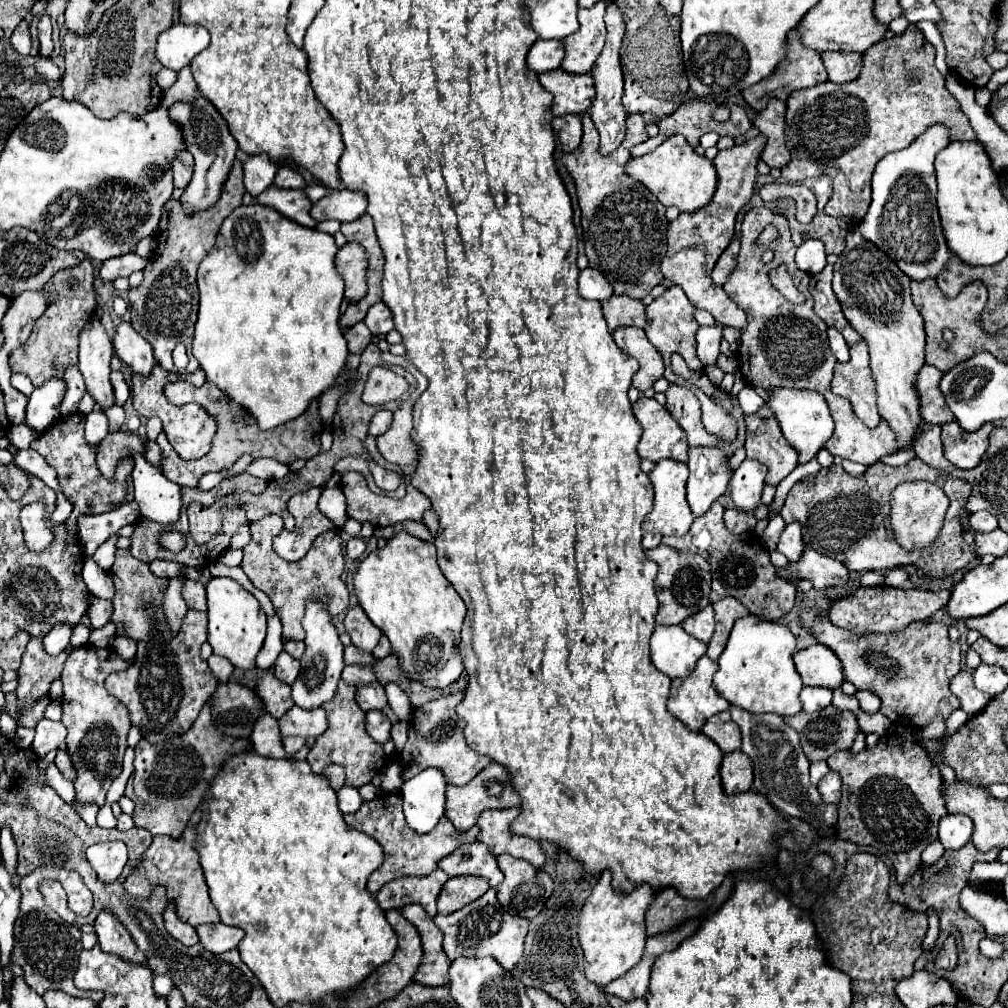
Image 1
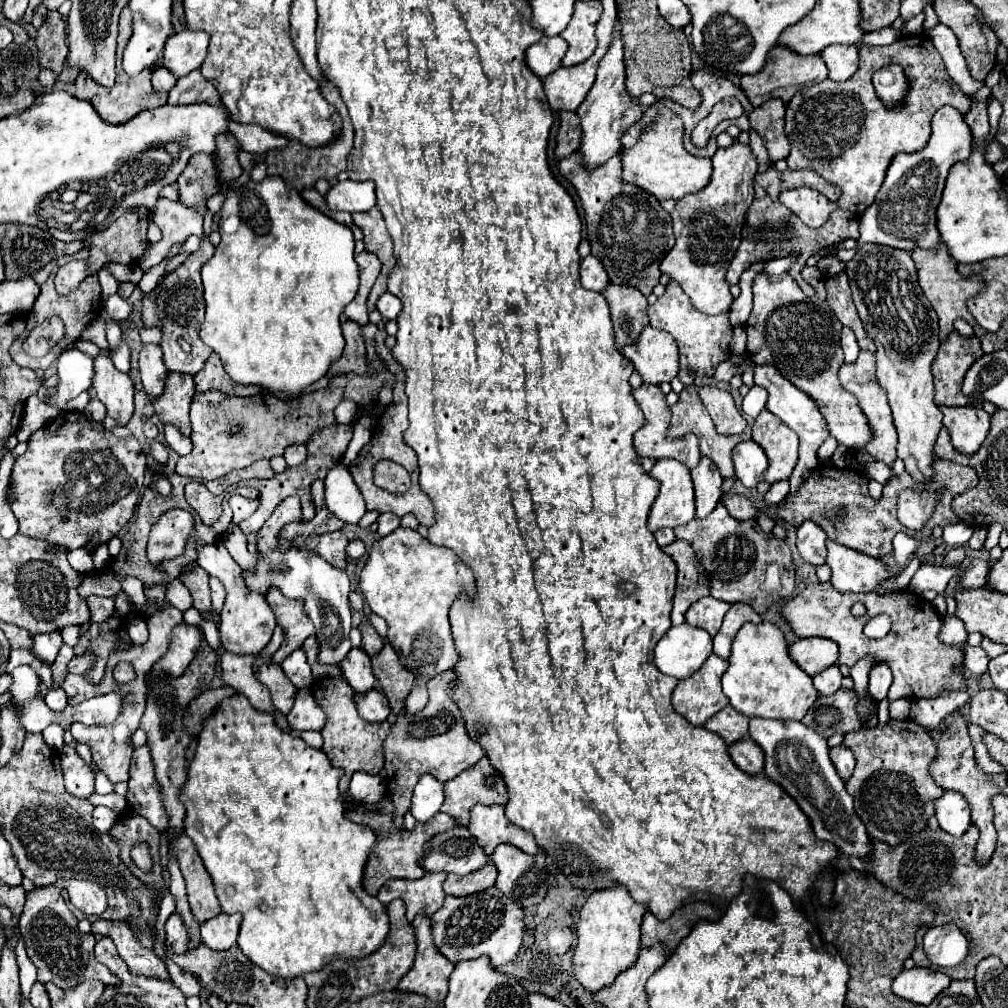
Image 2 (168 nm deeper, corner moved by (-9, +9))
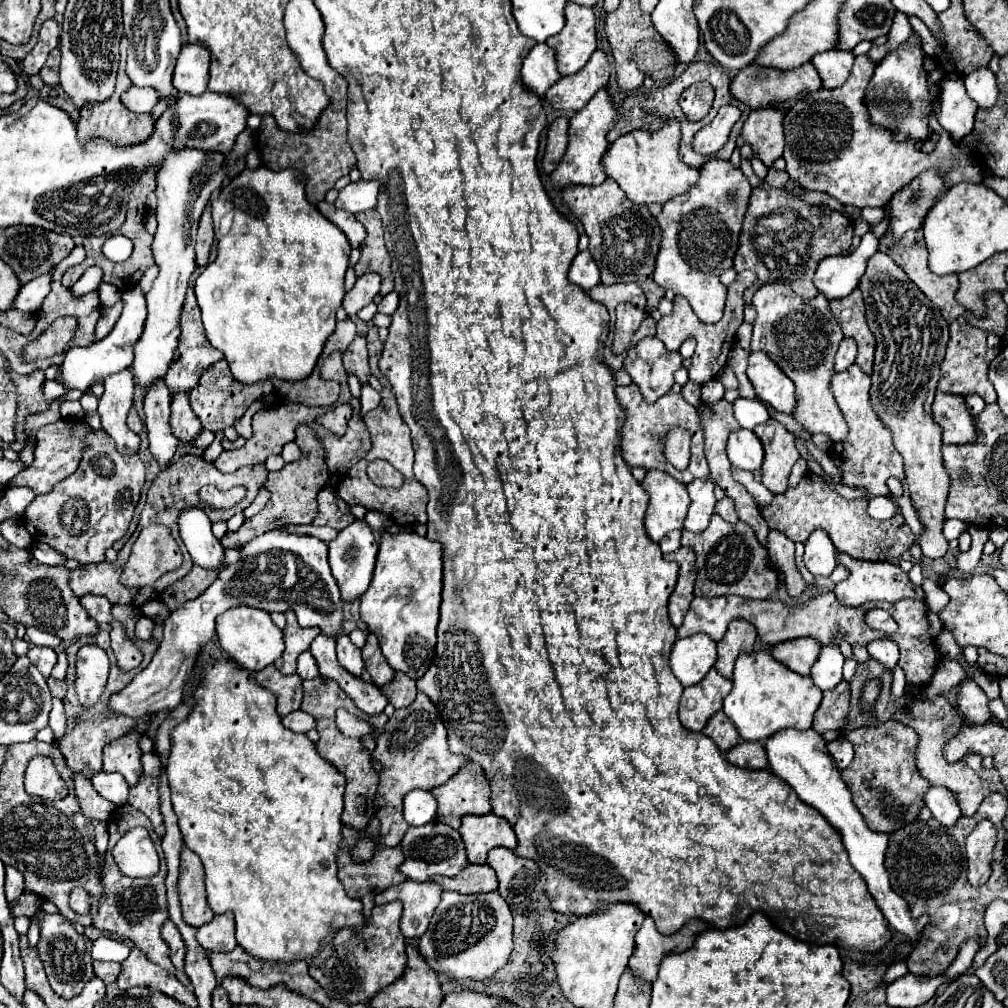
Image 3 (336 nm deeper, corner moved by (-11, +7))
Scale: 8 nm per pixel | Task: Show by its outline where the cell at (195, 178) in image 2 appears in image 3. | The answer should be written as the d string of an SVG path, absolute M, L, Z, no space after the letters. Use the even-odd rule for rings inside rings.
M206 206L202 218L200 218L200 226L198 226L198 238L196 238L196 264L200 266L200 270L208 264L208 256L212 250L212 242L214 242L214 232L212 232L212 216L210 216L210 206Z

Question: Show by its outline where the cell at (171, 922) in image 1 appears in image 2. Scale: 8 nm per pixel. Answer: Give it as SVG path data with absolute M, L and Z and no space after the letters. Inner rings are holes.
M176 912L166 920L166 944L176 954L186 952L186 944L190 944L190 940L186 940L186 924L182 924L182 918Z

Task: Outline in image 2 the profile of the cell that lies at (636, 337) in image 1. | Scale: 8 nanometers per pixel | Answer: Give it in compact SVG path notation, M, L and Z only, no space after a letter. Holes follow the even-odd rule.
M646 326L634 344L626 344L622 354L634 364L646 384L670 382L678 374L678 348L674 338L652 326Z

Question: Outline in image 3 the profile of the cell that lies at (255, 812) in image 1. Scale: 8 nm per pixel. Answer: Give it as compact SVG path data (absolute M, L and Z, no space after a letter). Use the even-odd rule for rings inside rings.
M230 658L214 660L208 662L202 680L198 688L194 690L194 706L184 722L180 722L172 730L172 748L168 754L166 762L166 774L170 782L170 792L172 792L172 808L178 816L178 828L182 832L184 844L196 852L204 864L204 874L206 874L206 892L208 892L208 906L214 910L214 914L224 914L226 910L234 912L236 920L236 940L238 944L252 956L262 958L262 960L272 960L272 962L296 962L296 960L306 960L312 956L320 940L326 938L330 930L340 930L344 926L350 926L354 930L360 930L364 926L364 916L362 916L362 904L358 900L348 898L342 894L342 884L336 876L338 866L336 866L336 852L340 846L340 814L342 814L342 800L344 800L344 786L346 780L344 776L330 766L320 754L316 752L314 744L308 740L306 734L296 734L292 730L284 730L280 716L276 714L276 698L270 690L264 690L252 672L238 668L236 662Z

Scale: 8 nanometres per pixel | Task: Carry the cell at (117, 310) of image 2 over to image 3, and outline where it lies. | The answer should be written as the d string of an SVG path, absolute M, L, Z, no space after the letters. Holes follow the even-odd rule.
M134 286L132 290L124 292L122 294L122 302L124 302L124 308L122 308L122 314L114 326L114 330L100 342L88 346L88 348L70 348L66 352L66 370L64 370L64 364L62 364L62 386L72 390L72 388L78 388L78 390L88 390L92 384L104 380L106 376L114 374L114 372L120 372L124 368L130 368L132 364L132 358L134 358L134 344L136 340L140 338L142 334L142 328L144 328L144 320L146 320L146 298L144 298L144 292L140 290L140 286Z

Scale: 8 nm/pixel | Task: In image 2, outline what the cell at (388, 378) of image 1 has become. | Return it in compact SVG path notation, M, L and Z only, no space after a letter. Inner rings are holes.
M348 320L342 324L342 332L346 338L346 348L344 348L342 358L332 364L328 374L334 376L334 374L354 372L354 374L368 376L372 368L366 358L366 342L362 340L362 326L358 326L358 322L354 320Z

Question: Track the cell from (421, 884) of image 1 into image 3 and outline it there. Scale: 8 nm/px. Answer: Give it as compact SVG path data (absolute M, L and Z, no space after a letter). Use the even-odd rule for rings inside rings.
M404 880L402 884L386 888L380 894L376 894L374 902L388 904L392 900L400 900L404 906L400 920L402 934L406 938L420 938L426 932L436 906L440 904L440 894L442 886L436 882Z

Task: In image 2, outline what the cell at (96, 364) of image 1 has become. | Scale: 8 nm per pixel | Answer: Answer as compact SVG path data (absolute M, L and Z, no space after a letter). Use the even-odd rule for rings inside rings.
M100 352L96 358L94 358L94 380L92 380L92 388L96 390L96 398L106 406L108 410L108 416L112 416L114 420L120 422L120 426L126 426L132 412L134 412L134 384L130 380L128 374L124 372L118 372L110 360L110 356L106 352Z

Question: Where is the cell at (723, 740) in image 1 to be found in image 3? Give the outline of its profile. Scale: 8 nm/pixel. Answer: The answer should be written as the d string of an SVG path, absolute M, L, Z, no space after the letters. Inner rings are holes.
M716 712L716 714L708 720L708 724L706 724L706 728L704 728L702 732L704 732L708 738L712 738L722 752L730 750L730 748L736 746L738 740L740 740L734 724L732 724L732 722L726 718L726 714L722 714L722 712Z

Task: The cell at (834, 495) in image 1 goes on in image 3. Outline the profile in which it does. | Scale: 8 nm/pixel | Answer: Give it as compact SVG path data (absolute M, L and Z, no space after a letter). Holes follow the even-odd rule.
M806 472L798 482L798 486L788 488L784 494L775 495L768 506L762 506L762 516L770 530L778 530L786 534L792 542L806 542L812 530L822 528L830 536L838 552L844 552L858 560L900 558L908 550L908 546L914 544L916 540L902 514L896 514L894 518L884 522L872 520L866 512L864 498L856 498L856 500L842 498L840 494L828 488L822 476L812 472Z

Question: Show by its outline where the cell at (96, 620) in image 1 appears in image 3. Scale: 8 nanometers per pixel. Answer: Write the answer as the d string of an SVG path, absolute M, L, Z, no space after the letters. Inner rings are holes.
M82 596L80 604L88 612L88 616L94 618L98 624L112 620L108 598L104 598L104 596Z

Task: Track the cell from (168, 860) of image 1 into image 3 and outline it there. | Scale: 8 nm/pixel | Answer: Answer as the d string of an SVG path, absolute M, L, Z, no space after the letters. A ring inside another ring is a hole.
M186 846L180 852L180 878L178 878L178 894L182 906L182 918L186 924L198 928L214 918L206 902L204 888L204 868L200 858L188 850Z

